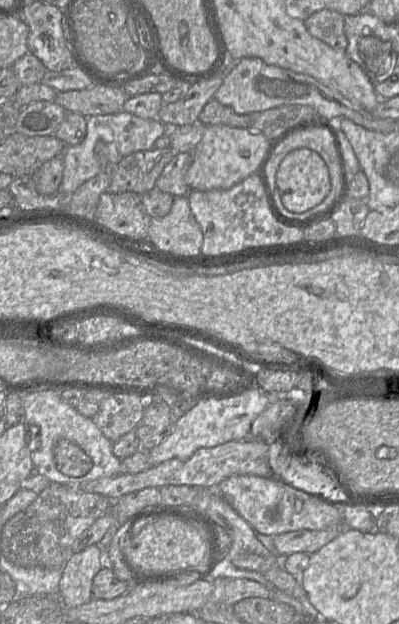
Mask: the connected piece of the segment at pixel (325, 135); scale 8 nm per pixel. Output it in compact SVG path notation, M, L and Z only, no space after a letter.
M324 127L296 131L275 147L266 166L266 175L271 192L274 193L275 176L281 161L289 152L298 148L309 148L315 151L325 162L329 171L331 188L334 186L332 205L340 191L339 165L332 135Z

